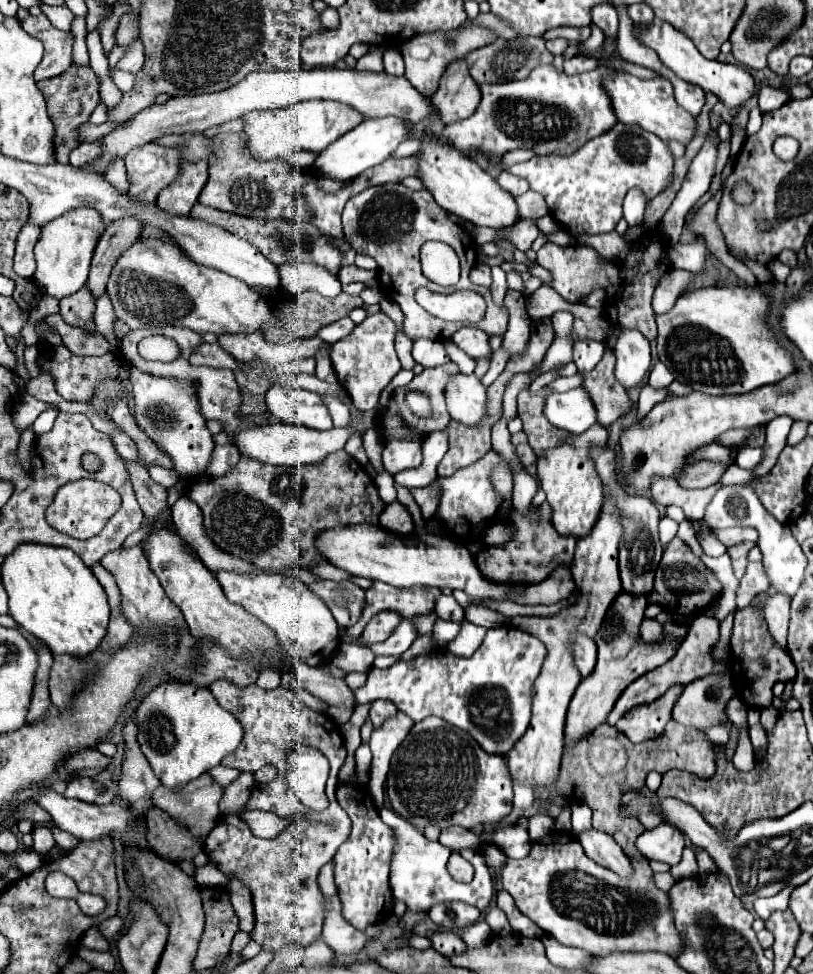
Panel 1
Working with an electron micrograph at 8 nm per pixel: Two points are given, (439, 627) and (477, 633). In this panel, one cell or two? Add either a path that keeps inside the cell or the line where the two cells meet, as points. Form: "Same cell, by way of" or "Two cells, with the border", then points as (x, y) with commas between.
Two cells, with the border (444, 648), (445, 645), (448, 644), (448, 642), (454, 640), (454, 638), (456, 638), (456, 636), (458, 635), (458, 632), (460, 632), (461, 620)

